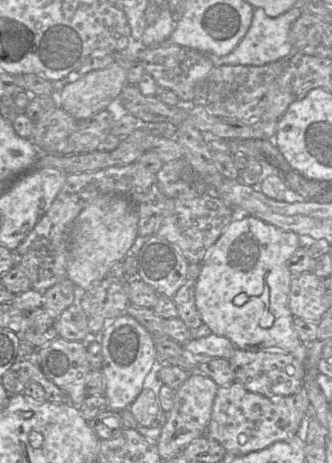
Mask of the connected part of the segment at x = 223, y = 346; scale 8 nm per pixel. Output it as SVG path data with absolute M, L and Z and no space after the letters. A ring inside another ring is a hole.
M213 333L201 338L192 338L181 345L193 354L197 363L204 363L213 358L229 360L235 349L230 340Z

